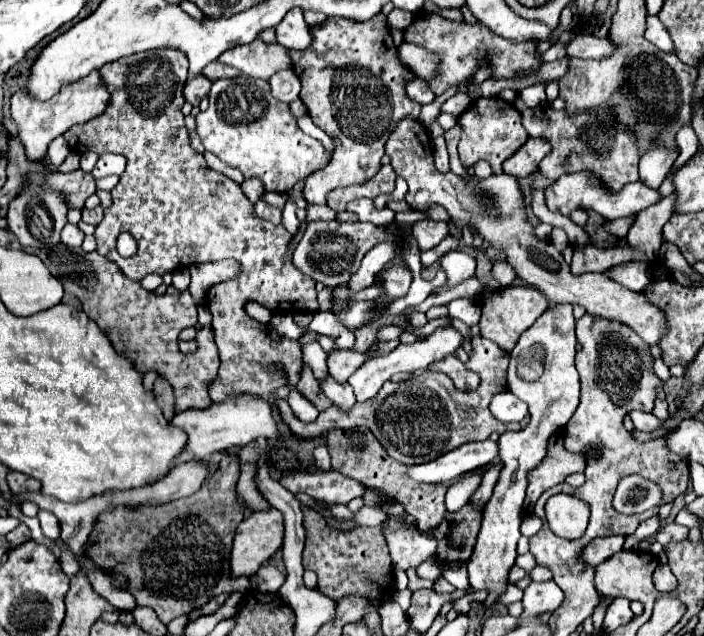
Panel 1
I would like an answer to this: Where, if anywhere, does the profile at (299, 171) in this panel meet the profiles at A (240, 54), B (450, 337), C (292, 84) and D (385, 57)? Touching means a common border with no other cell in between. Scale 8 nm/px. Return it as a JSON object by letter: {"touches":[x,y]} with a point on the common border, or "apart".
{"A":{"touches":[254,77]},"B":"apart","C":{"touches":[275,95]},"D":{"touches":[319,169]}}

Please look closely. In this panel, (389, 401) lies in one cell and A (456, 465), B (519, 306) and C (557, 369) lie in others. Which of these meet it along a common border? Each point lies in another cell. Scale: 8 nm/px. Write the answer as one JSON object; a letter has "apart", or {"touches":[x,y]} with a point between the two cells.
{"A":{"touches":[448,451]},"B":{"touches":[494,343]},"C":{"touches":[507,370]}}

